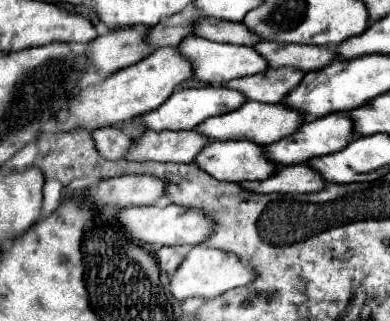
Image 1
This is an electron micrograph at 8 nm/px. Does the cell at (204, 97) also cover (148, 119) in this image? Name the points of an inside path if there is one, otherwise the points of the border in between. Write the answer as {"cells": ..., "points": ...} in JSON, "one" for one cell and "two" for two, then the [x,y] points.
{"cells":"one","points":[[167,118],[160,125]]}

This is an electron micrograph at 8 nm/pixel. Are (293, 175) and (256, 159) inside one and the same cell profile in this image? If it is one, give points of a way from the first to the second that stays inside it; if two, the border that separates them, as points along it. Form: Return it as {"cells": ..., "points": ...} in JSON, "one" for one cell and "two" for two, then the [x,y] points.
{"cells":"two","points":[[241,183],[247,181],[260,181],[265,180],[266,178],[271,178],[277,172],[277,169],[279,169],[279,167]]}

